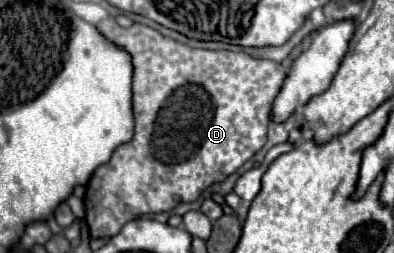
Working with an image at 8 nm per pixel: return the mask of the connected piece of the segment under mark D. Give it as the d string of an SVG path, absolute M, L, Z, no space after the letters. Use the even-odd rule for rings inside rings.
M107 17L103 21L97 23L97 31L111 43L119 45L121 49L125 49L129 55L131 55L131 63L133 63L133 117L135 117L135 135L129 143L123 143L119 145L115 151L113 151L113 157L105 163L105 165L99 165L95 169L95 173L91 175L89 183L87 183L87 193L85 193L85 203L87 203L87 225L89 225L89 233L91 237L113 237L121 231L121 227L139 217L139 215L149 215L149 213L163 213L163 211L171 211L177 203L181 201L195 201L211 183L215 181L223 181L225 177L229 177L231 173L235 173L247 159L251 159L259 149L261 145L265 145L267 141L267 127L269 127L269 121L271 121L271 105L277 97L277 93L281 91L281 85L287 77L287 71L283 69L281 63L275 63L275 61L265 61L265 59L253 59L251 55L247 53L235 53L235 51L209 51L209 49L193 49L189 45L183 45L183 43L177 43L175 39L169 39L169 37L163 37L159 31L147 27L147 25L139 25L139 23L133 23L131 27L119 27L117 21L113 17Z

